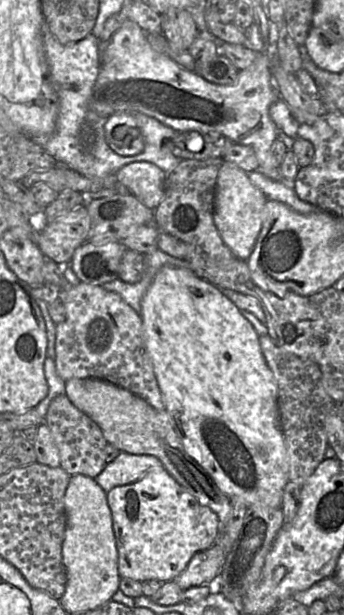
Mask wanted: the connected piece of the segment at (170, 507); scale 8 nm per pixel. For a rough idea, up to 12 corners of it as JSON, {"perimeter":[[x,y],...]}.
{"perimeter":[[165,467],[107,492],[120,577],[174,580],[217,514]]}

